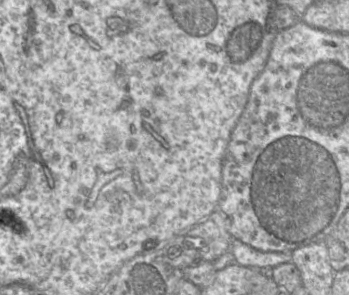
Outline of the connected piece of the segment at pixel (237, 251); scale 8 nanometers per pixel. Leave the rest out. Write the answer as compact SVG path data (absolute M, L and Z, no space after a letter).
M232 237L231 251L235 262L244 267L270 271L292 261L292 252L262 252Z

